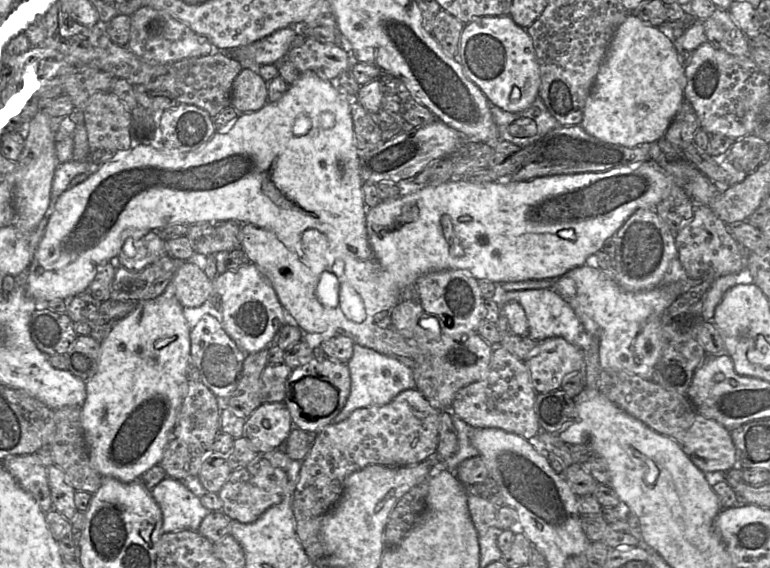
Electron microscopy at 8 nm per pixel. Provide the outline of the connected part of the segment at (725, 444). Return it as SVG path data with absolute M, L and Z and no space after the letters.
M698 412L684 436L682 448L703 473L727 472L737 466L730 430Z

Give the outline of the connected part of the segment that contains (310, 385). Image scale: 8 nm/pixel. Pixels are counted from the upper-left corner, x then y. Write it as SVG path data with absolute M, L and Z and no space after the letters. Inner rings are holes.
M307 377L298 381L294 390L299 406L311 417L327 417L337 406L338 392L327 382Z

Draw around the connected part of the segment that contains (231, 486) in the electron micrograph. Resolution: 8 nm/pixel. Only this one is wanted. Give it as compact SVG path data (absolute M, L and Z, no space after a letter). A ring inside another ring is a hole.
M260 455L247 466L233 470L220 491L222 512L231 520L241 523L255 522L268 508L280 503L288 482L287 474L280 468L274 468Z

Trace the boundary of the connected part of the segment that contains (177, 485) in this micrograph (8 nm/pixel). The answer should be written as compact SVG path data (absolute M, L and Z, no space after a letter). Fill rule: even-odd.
M170 477L160 481L151 490L151 495L162 512L163 533L198 531L203 519L211 512L182 481Z

